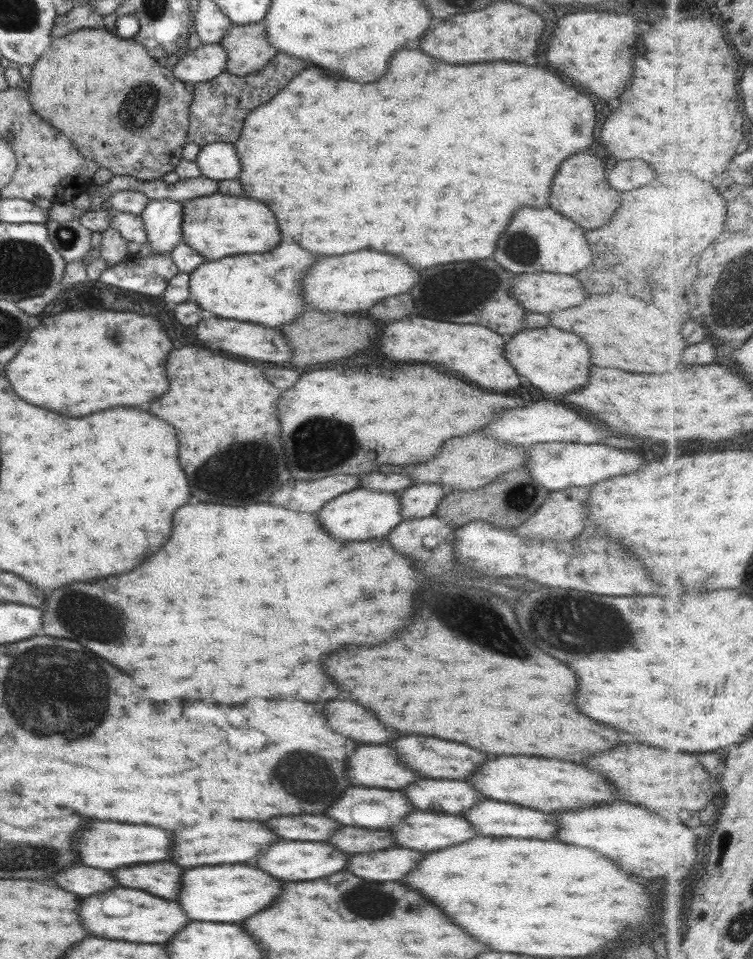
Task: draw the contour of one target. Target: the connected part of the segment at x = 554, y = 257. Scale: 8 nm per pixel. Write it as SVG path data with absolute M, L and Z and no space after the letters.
M519 208L511 216L503 234L495 242L493 260L507 272L557 272L573 274L591 262L591 252L585 244L583 230L551 208Z

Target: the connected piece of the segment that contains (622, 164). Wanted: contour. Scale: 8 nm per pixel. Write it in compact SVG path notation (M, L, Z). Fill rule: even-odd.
M619 160L607 174L607 184L613 190L627 192L653 180L653 170L641 160Z

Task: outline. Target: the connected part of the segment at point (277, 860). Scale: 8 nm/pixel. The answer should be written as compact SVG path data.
M275 840L267 850L263 850L261 854L255 856L255 866L277 880L301 882L301 880L315 880L315 878L323 878L327 874L339 872L345 866L345 860L347 860L347 854L339 854L339 850L333 850L331 846L327 846L323 842Z

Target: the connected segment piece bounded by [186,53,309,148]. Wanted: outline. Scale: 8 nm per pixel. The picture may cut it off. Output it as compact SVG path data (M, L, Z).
M277 53L266 66L251 74L239 77L225 70L215 78L198 82L193 86L193 97L188 108L188 129L186 142L194 142L201 148L208 142L233 144L240 135L244 118L256 106L269 102L295 74L299 74L309 64L284 53Z

